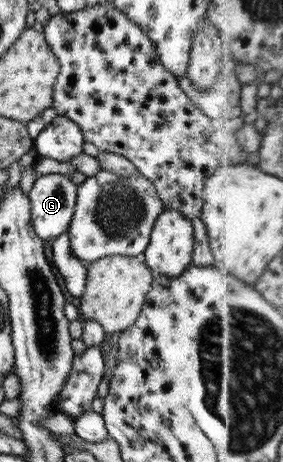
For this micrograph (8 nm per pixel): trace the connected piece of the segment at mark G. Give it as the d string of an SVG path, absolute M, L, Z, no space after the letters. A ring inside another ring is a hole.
M50 173L36 178L28 195L31 222L42 239L54 239L70 227L77 189L68 174Z

